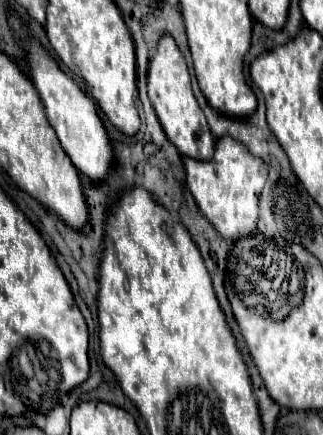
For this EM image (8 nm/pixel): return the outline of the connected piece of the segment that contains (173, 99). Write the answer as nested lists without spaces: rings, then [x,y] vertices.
[[[161,34],[161,38],[157,42],[155,54],[149,62],[147,90],[149,90],[149,100],[155,108],[155,114],[161,122],[167,138],[175,144],[175,148],[183,156],[191,156],[195,160],[211,160],[213,158],[213,136],[207,126],[207,120],[203,118],[203,110],[199,110],[199,104],[193,96],[185,58],[179,52],[171,34]]]

